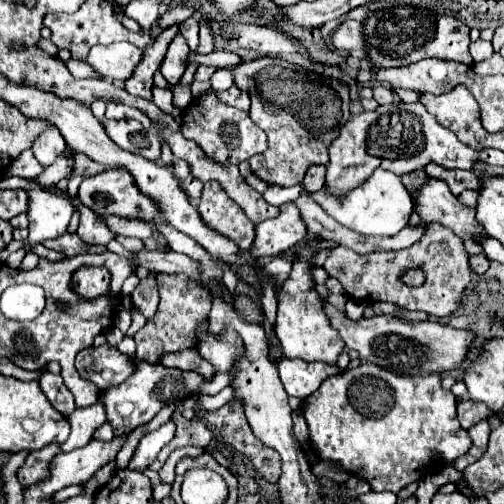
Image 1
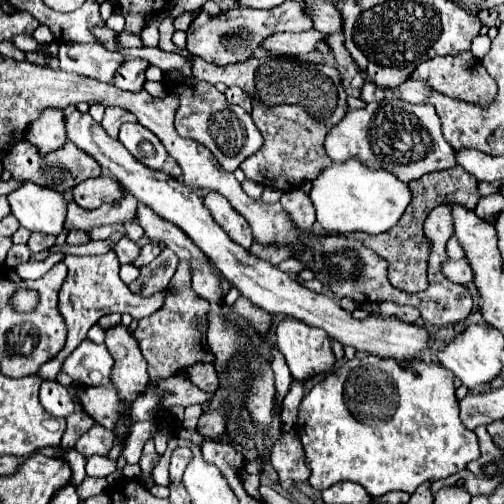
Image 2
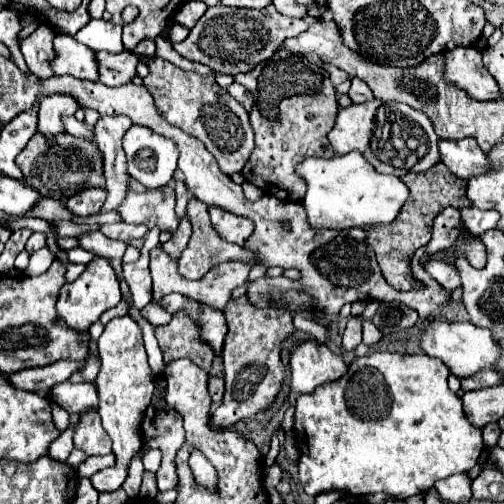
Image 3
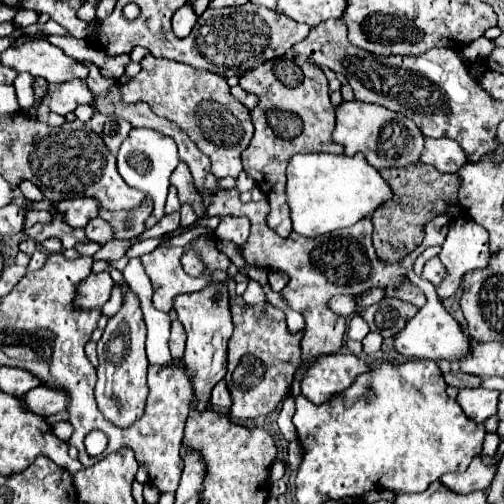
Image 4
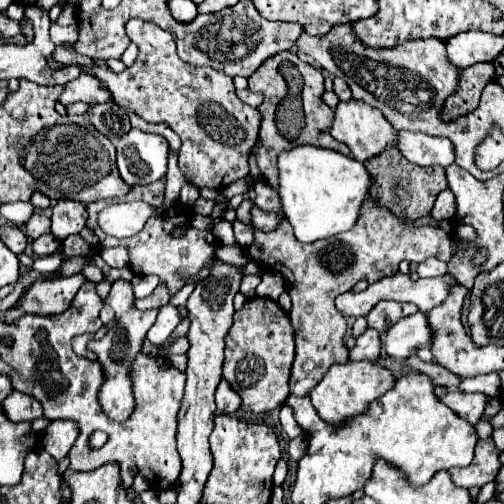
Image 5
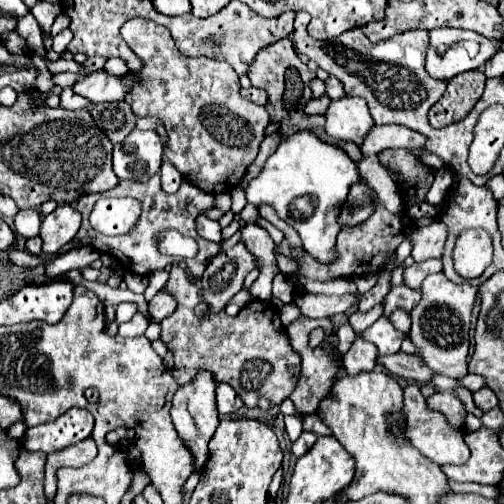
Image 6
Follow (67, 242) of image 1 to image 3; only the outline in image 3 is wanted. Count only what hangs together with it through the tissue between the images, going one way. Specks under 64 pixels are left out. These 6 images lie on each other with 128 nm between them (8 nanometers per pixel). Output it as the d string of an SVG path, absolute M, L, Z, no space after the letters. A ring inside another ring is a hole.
M34 232L34 234L28 238L28 242L26 242L26 252L28 252L28 254L32 254L32 252L36 252L36 250L44 248L44 246L46 246L46 236L44 236L44 234Z

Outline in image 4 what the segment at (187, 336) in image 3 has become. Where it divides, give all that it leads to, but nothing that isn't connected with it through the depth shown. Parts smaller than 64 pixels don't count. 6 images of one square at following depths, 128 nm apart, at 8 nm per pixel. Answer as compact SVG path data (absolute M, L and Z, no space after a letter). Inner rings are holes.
M178 320L172 322L172 336L170 336L170 352L174 358L182 358L186 348L186 332Z

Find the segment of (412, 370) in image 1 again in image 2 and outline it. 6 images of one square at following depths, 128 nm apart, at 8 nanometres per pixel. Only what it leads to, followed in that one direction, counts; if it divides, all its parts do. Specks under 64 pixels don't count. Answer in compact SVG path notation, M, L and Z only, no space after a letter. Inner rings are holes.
M76 108L66 112L66 135L78 148L88 152L104 170L110 170L110 174L128 188L138 202L150 206L156 210L158 216L174 222L180 226L190 240L208 256L208 260L222 272L226 280L232 280L232 286L238 288L244 296L248 296L256 306L270 314L280 314L286 318L302 320L308 326L322 328L330 338L338 340L344 346L354 346L356 350L366 350L368 354L376 354L382 358L396 358L396 360L414 360L422 354L422 350L428 348L428 332L424 328L418 328L414 324L404 324L402 320L384 320L382 316L370 316L366 320L356 320L350 312L342 310L338 300L328 298L324 294L312 292L298 282L290 280L290 276L282 270L278 270L274 264L268 264L266 260L248 256L248 250L240 248L238 244L232 244L228 240L226 232L214 222L208 208L204 206L200 196L192 196L188 188L180 180L174 180L166 172L152 172L150 168L144 168L138 160L132 160L132 156L126 152L126 148L112 140L104 128L100 128L98 122L92 120L90 114L82 114Z

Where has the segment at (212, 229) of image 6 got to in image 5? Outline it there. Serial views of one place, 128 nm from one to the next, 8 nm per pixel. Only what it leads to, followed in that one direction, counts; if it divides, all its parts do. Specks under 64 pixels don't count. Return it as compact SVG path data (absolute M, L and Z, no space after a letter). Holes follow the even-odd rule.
M218 245L215 250L215 257L224 263L236 266L242 266L252 260L249 254L239 246Z

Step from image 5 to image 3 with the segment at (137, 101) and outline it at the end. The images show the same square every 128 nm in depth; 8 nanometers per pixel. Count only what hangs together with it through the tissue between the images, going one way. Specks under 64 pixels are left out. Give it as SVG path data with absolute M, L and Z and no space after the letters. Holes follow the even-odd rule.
M158 56L148 62L148 70L150 72L144 78L144 86L152 94L158 114L170 124L182 128L186 134L198 138L218 160L224 174L230 176L234 172L242 172L254 148L254 132L248 112L228 94L228 90L220 88L214 76L200 76L198 72L182 70Z

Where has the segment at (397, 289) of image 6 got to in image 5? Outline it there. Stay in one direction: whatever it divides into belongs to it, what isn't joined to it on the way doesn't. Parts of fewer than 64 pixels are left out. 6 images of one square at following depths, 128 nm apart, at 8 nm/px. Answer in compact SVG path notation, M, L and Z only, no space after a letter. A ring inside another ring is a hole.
M378 302L372 312L368 314L368 326L376 328L378 332L384 332L388 324L394 324L400 318L406 318L410 314L416 314L418 308L416 304L400 304L400 302Z

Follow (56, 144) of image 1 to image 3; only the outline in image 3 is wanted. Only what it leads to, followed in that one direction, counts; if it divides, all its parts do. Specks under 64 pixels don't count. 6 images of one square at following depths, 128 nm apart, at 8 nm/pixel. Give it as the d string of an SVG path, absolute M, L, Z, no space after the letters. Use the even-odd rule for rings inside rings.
M50 94L40 102L40 116L38 116L38 132L44 136L52 136L56 132L64 132L60 118L72 116L80 104L70 94Z

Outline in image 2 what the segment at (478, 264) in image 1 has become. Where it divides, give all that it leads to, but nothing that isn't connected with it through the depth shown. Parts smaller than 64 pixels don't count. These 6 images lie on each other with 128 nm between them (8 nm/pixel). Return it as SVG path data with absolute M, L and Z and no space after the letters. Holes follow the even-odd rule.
M444 260L442 272L448 280L456 284L468 284L472 282L472 268L468 268L468 260Z

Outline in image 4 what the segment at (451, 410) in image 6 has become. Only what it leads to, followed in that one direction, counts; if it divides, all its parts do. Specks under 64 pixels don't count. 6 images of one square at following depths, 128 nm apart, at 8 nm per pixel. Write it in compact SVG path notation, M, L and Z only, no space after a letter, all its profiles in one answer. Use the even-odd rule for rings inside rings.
M472 388L472 390L460 390L456 396L456 402L464 410L464 414L474 422L484 422L486 418L496 414L498 408L498 394L496 390L484 390L484 388Z

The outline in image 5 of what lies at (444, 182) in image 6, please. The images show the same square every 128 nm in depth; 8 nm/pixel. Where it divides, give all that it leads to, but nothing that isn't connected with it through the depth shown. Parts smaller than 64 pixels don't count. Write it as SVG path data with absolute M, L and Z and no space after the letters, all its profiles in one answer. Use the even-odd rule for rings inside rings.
M446 188L444 192L438 194L436 202L434 202L434 208L432 208L432 218L436 220L452 220L452 216L456 214L456 202L454 202L454 196L452 192Z

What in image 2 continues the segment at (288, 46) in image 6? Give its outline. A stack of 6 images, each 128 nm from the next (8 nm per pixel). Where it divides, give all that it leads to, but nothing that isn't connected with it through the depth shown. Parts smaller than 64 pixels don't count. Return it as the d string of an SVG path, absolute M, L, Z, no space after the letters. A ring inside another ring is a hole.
M164 18L158 26L160 44L164 52L180 54L192 62L192 76L210 84L224 82L226 86L238 86L252 98L252 118L258 130L262 132L262 148L240 164L248 180L254 180L262 186L272 186L280 192L290 192L300 188L304 182L312 182L332 160L324 150L324 138L328 130L348 112L346 92L342 88L336 68L326 64L314 64L306 60L296 60L288 56L276 58L252 58L244 64L228 64L224 68L208 64L200 58L194 58L186 48L178 48L172 42L174 26L172 18Z

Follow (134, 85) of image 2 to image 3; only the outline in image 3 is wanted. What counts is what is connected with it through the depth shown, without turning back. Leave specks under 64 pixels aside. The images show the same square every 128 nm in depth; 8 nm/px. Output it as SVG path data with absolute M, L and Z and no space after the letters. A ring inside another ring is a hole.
M94 52L98 62L100 82L106 86L120 86L128 84L136 76L138 58L130 52L110 54L110 52Z

